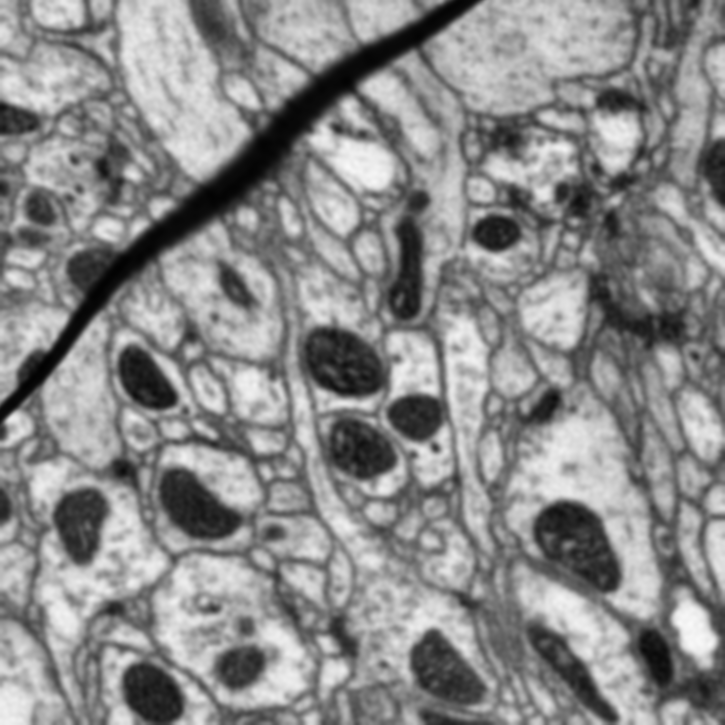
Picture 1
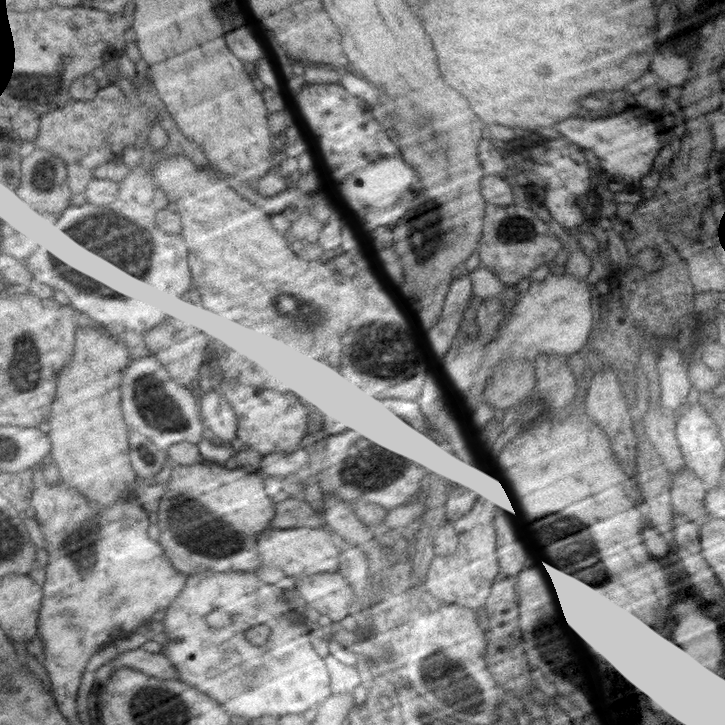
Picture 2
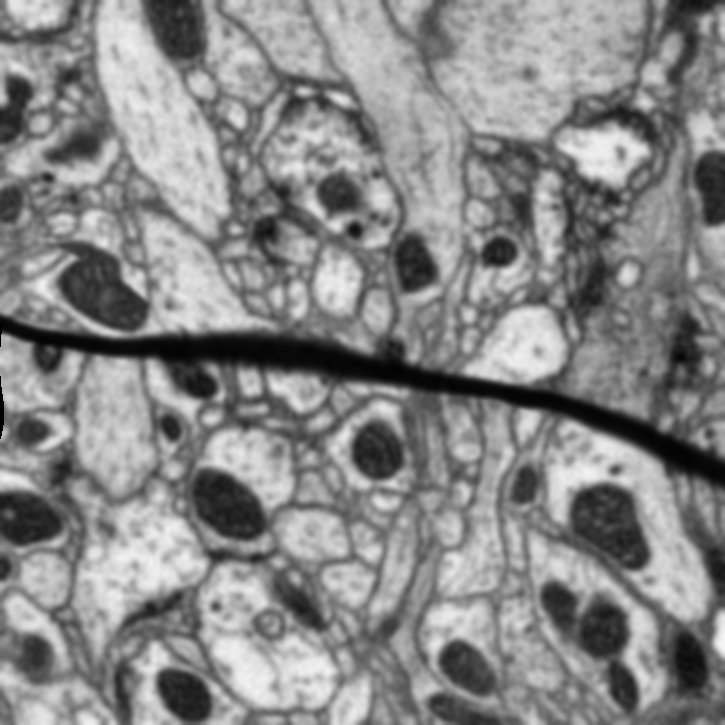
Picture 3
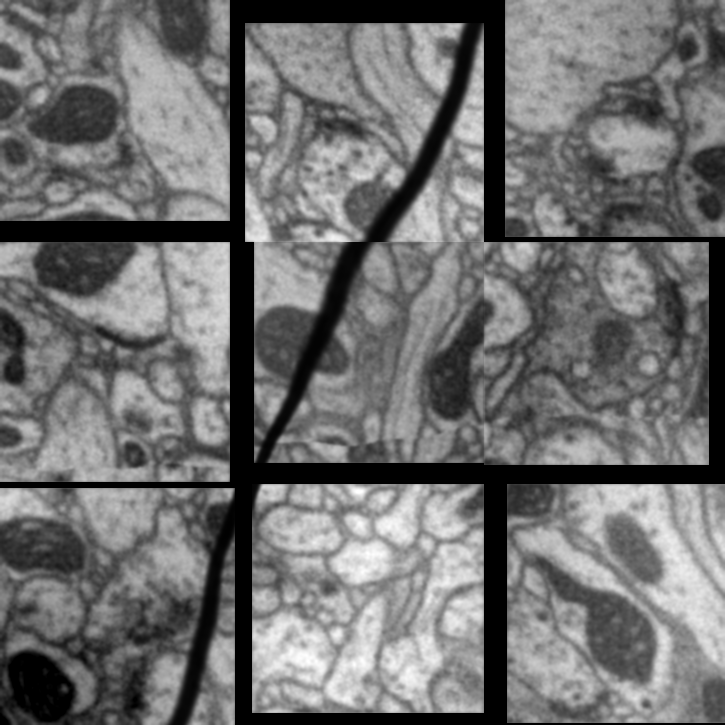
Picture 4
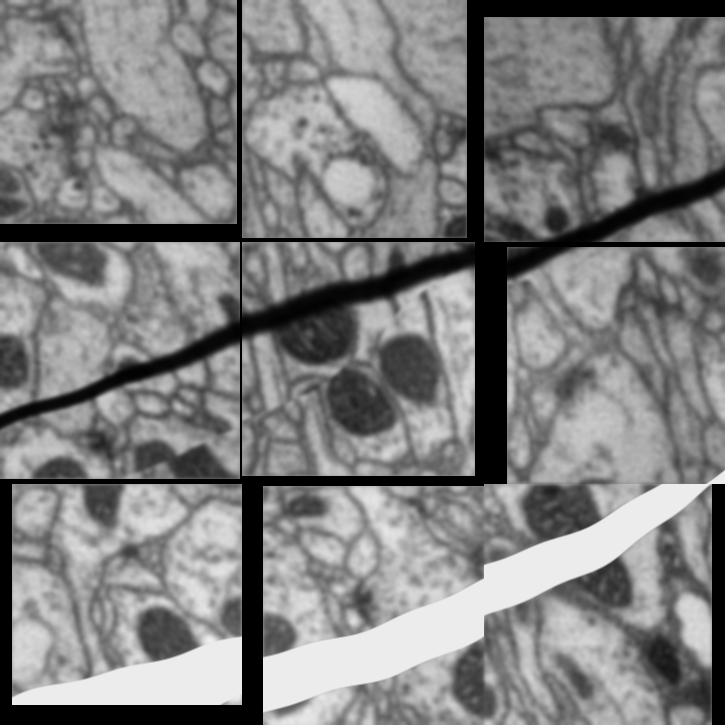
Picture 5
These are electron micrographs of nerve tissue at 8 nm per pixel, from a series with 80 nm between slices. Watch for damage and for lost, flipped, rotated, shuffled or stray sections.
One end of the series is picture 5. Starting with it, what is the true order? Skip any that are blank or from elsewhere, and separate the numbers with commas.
5, 1, 2, 3, 4

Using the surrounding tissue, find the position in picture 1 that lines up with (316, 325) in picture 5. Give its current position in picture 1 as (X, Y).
(349, 364)

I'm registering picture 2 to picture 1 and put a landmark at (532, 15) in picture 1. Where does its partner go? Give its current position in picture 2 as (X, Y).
(542, 27)

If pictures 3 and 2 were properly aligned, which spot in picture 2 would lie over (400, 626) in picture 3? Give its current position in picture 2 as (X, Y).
(387, 633)

